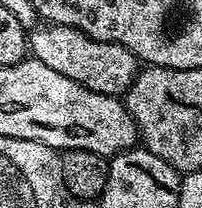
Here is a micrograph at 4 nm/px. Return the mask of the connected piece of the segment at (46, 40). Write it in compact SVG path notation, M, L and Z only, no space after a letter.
M44 23L39 27L43 28L32 31L29 36L30 55L97 94L122 97L140 71L140 61L125 46L89 38L81 30L60 24Z

